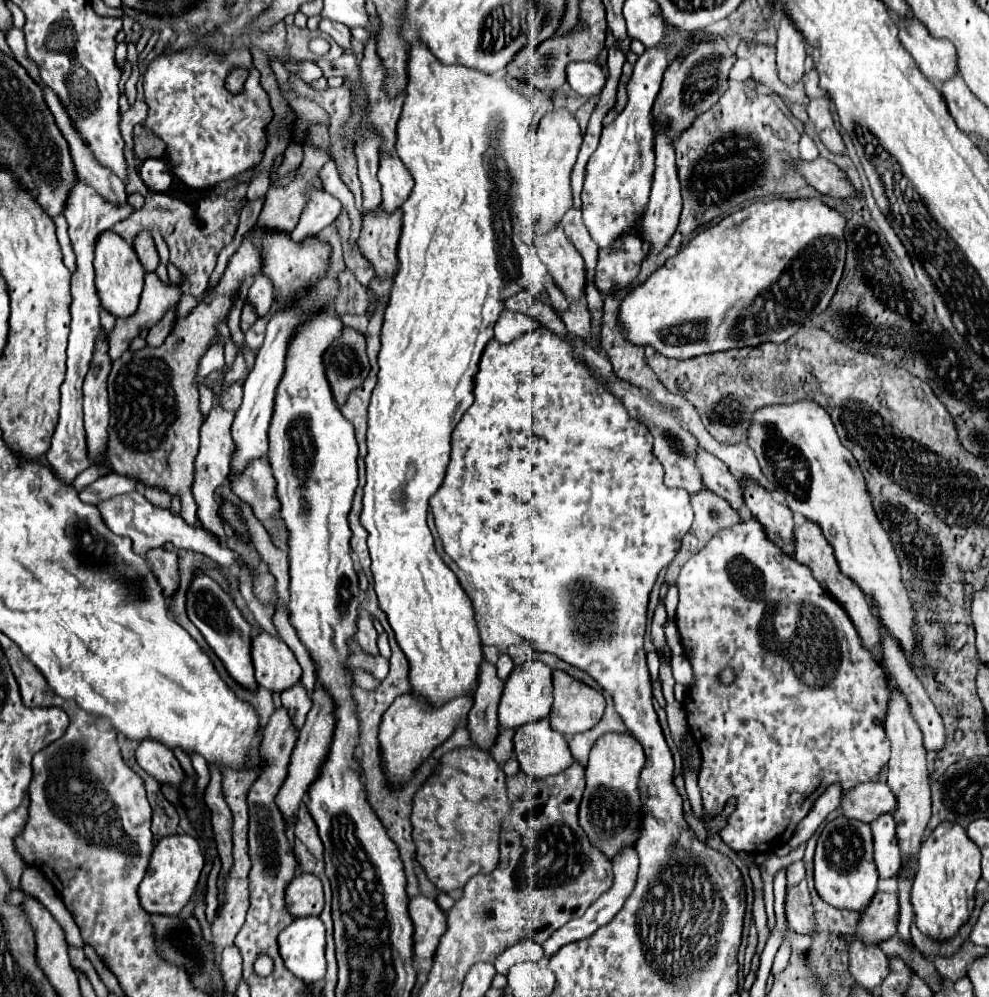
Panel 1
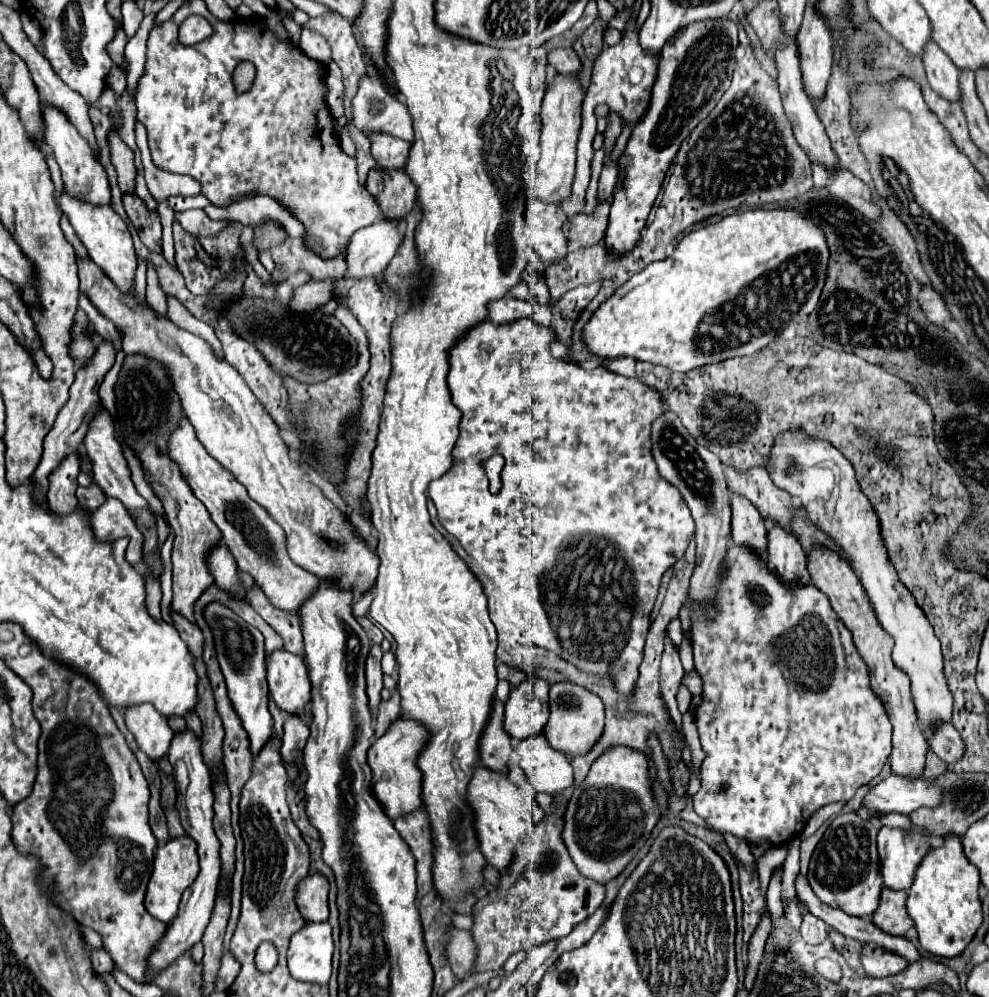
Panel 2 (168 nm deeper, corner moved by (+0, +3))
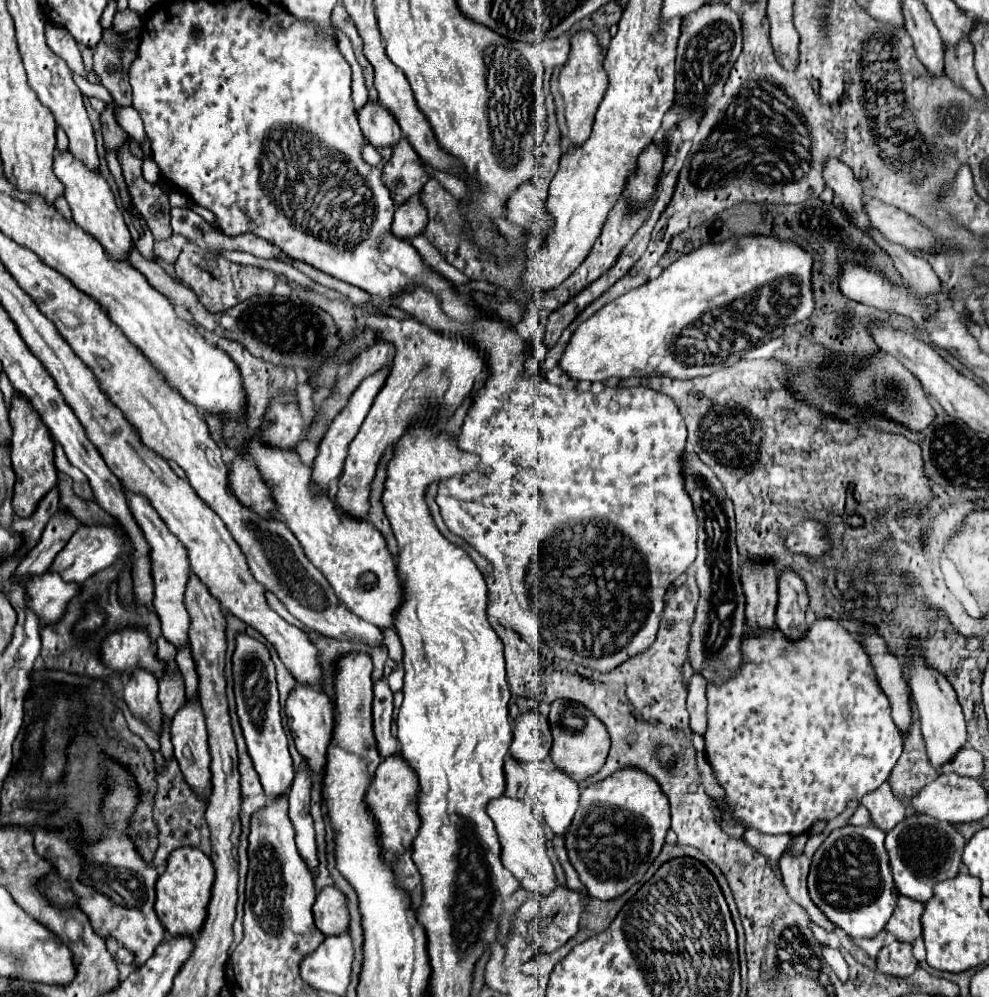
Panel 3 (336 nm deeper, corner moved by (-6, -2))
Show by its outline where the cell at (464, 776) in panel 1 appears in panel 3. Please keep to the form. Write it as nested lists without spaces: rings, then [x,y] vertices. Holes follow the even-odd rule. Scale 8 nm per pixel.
[[[499,797],[493,799],[487,805],[489,817],[495,823],[499,843],[501,843],[501,863],[505,869],[509,869],[521,883],[521,887],[529,893],[539,893],[539,895],[549,895],[555,889],[555,871],[553,865],[545,853],[547,849],[547,839],[543,833],[543,827],[533,813],[529,801],[521,799],[511,799],[511,797]]]

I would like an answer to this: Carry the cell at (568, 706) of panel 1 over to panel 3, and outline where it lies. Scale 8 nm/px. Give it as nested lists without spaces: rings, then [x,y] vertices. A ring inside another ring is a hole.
[[[553,701],[549,711],[549,727],[553,735],[551,761],[559,771],[567,773],[575,781],[583,781],[595,775],[595,771],[599,771],[605,765],[611,741],[603,723],[589,709],[573,701]]]

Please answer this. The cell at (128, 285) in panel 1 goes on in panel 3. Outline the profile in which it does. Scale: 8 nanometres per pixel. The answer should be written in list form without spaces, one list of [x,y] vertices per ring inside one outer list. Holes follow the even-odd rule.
[[[55,151],[55,159],[53,159],[53,171],[59,177],[59,181],[65,185],[65,199],[69,201],[71,213],[73,213],[73,221],[83,227],[87,233],[91,233],[109,253],[109,257],[113,259],[127,259],[127,251],[131,249],[131,233],[123,221],[121,211],[117,209],[115,203],[115,195],[109,187],[109,183],[105,181],[105,177],[99,171],[91,171],[85,163],[79,163],[79,159],[75,159],[75,155],[71,155],[69,151],[59,153]]]

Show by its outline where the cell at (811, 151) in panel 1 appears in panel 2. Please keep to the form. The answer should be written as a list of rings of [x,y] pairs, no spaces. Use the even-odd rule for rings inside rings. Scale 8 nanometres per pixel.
[[[813,162],[813,182],[817,188],[823,188],[827,182],[827,168],[823,164]]]

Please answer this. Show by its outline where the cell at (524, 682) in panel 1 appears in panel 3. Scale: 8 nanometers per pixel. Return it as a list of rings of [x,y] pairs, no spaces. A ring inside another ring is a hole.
[[[539,711],[521,713],[515,721],[515,733],[511,743],[511,757],[519,763],[543,761],[551,751],[551,731],[547,717]]]

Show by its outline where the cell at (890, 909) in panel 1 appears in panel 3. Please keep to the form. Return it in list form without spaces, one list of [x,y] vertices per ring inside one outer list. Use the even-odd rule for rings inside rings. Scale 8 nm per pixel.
[[[901,895],[885,929],[891,935],[895,935],[897,941],[913,943],[921,937],[921,915],[923,915],[923,911],[925,911],[923,903]]]

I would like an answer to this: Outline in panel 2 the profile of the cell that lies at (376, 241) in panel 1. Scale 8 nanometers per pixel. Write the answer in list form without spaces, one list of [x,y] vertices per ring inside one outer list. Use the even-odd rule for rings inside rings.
[[[371,168],[365,188],[381,208],[381,216],[391,222],[403,220],[415,206],[415,186],[403,170]]]

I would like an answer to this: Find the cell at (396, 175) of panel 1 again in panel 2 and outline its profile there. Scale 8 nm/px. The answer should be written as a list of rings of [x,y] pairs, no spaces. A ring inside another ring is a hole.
[[[371,134],[371,154],[383,170],[401,170],[407,164],[409,158],[409,142],[403,142],[399,138],[387,136],[387,134]]]

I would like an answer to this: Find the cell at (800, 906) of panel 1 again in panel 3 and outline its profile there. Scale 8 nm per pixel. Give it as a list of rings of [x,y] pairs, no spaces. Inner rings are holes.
[[[823,947],[823,955],[825,955],[825,961],[833,967],[833,971],[837,973],[837,977],[841,979],[841,981],[845,981],[847,979],[847,963],[845,963],[845,959],[843,959],[843,955],[837,951],[837,949],[829,949],[829,947]]]

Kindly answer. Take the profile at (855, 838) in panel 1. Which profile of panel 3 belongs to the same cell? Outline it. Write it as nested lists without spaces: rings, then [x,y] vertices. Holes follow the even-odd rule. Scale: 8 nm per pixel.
[[[845,825],[835,829],[815,851],[809,871],[809,897],[823,915],[849,937],[877,937],[897,903],[897,889],[891,877],[889,855],[883,847],[885,833],[877,827]]]

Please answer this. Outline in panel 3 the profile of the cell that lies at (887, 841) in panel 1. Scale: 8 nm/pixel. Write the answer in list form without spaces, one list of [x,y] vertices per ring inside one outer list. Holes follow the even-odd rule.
[[[909,815],[897,823],[885,839],[885,849],[891,857],[893,881],[901,895],[927,903],[933,897],[933,887],[945,879],[953,879],[961,869],[961,853],[965,847],[963,835],[951,823],[937,821],[927,815]]]

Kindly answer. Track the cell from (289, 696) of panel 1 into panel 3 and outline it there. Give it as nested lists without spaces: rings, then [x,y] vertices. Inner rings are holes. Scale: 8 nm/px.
[[[309,767],[307,771],[301,771],[293,779],[293,787],[289,791],[289,819],[295,827],[295,843],[301,859],[305,865],[315,873],[319,859],[317,859],[317,847],[315,847],[315,829],[313,829],[313,819],[309,815],[309,791],[311,791],[311,781],[313,773]]]

